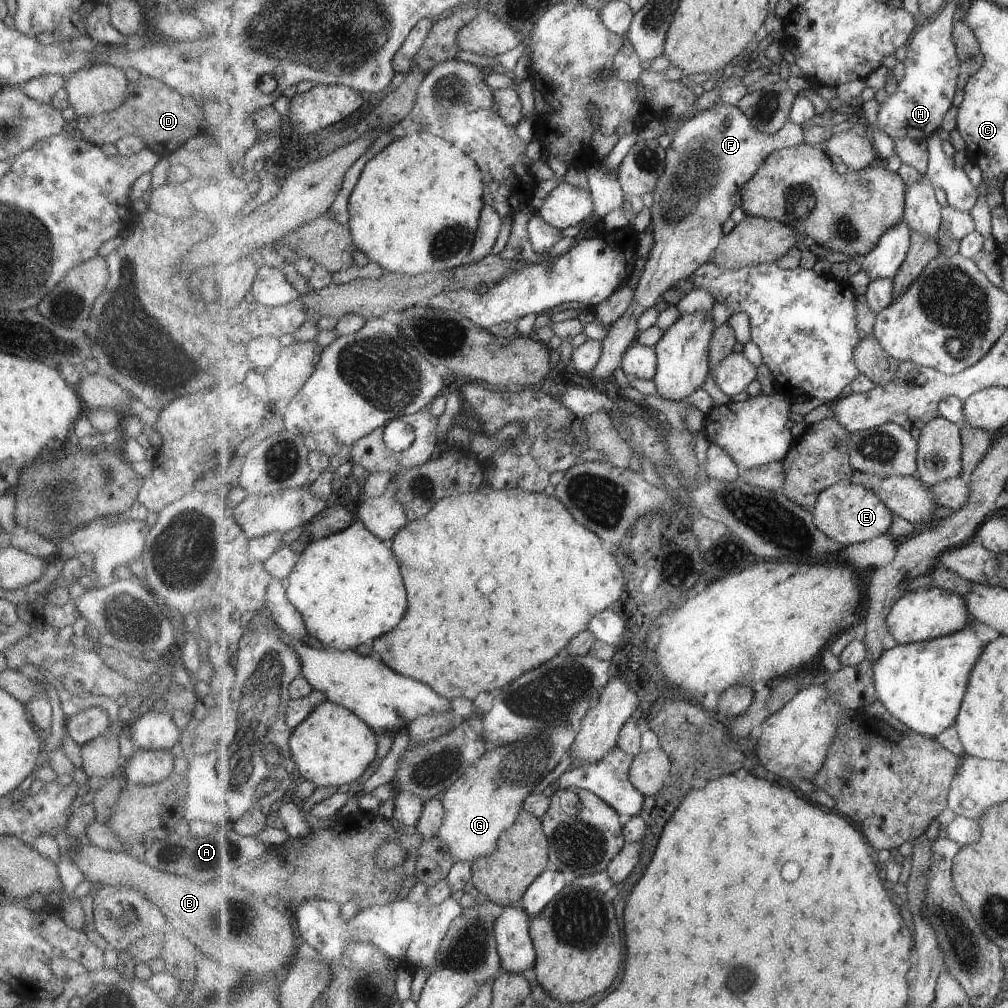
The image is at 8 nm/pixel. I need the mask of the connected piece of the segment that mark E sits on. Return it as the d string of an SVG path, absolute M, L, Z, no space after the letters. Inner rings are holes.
M845 480L826 488L812 510L816 525L835 542L850 545L862 543L890 532L895 514L882 498L861 483Z

